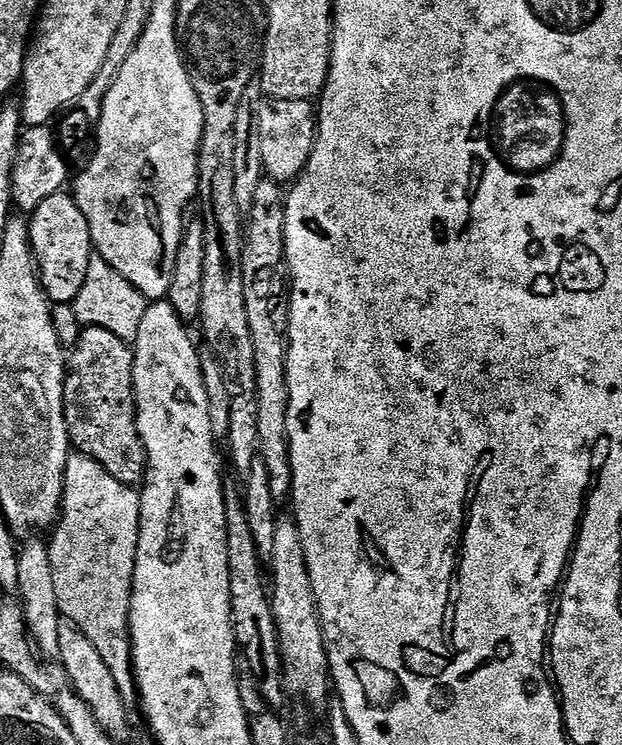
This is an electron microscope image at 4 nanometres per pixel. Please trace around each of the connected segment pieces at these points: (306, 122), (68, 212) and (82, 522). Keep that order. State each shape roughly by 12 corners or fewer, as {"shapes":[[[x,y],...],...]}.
{"shapes":[[[261,99],[265,173],[284,186],[308,165],[313,101]],[[61,190],[31,213],[28,243],[53,305],[86,282],[92,235]],[[69,455],[50,540],[61,613],[125,702],[140,497]]]}

